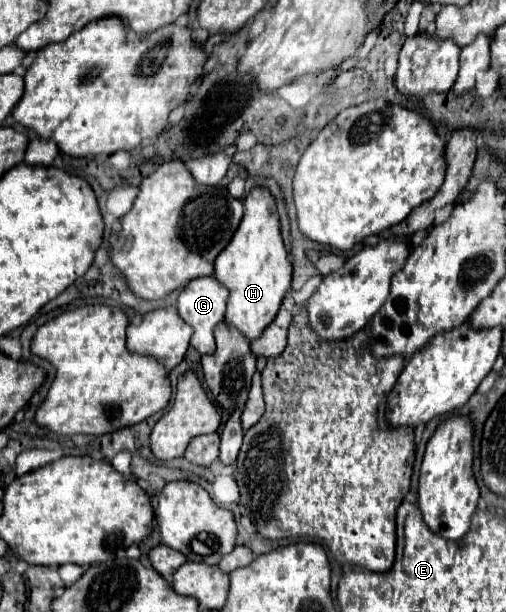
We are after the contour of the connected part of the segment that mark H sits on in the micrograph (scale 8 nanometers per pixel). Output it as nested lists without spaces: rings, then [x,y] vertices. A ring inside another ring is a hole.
[[[255,186],[245,198],[245,214],[235,236],[215,260],[215,278],[229,288],[225,320],[249,340],[257,338],[273,322],[287,290],[291,288],[291,270],[275,198],[267,188]]]

